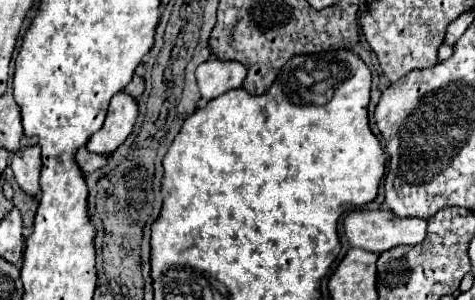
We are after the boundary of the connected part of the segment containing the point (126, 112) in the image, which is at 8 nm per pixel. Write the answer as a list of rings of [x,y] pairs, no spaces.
[[[117,93],[115,97],[111,97],[105,123],[87,141],[87,145],[85,145],[87,151],[99,153],[99,155],[113,153],[125,141],[125,137],[131,133],[131,129],[135,125],[135,117],[137,117],[137,103],[133,101],[131,95]]]

